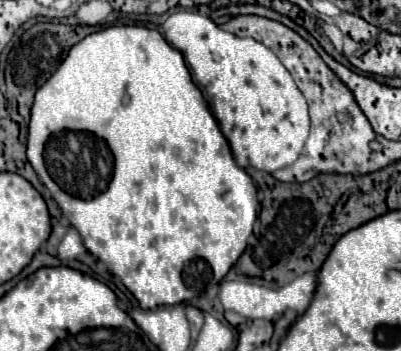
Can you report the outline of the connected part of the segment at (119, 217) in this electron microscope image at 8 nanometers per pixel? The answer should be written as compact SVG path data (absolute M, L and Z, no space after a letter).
M109 26L85 36L85 40L77 42L69 50L67 58L53 72L53 76L35 92L27 136L27 160L53 194L53 200L59 204L63 216L73 228L79 230L85 248L125 284L125 288L145 310L161 304L183 304L199 296L205 288L217 286L243 254L258 217L257 188L251 176L233 160L229 142L219 130L219 124L213 118L201 90L195 86L181 52L169 46L157 30L145 26Z

